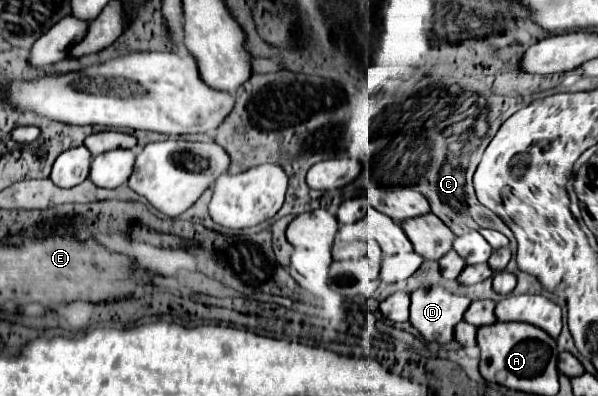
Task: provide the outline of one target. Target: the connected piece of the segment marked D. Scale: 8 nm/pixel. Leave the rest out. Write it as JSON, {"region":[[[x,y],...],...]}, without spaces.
{"region":[[[442,286],[418,288],[412,292],[410,322],[428,342],[448,344],[454,340],[454,326],[462,320],[470,298],[450,294]]]}

